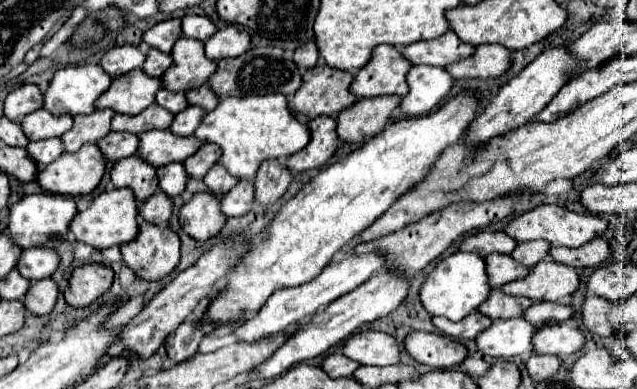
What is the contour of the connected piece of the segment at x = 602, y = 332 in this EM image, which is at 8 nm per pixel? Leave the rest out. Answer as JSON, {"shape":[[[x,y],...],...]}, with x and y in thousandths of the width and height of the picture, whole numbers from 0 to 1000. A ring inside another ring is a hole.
{"shape":[[[923,758],[914,779],[914,830],[917,841],[942,866],[958,866],[964,861],[973,841],[961,835],[954,825],[954,799],[958,799],[961,779],[954,779],[951,769],[942,769],[936,758]]]}

